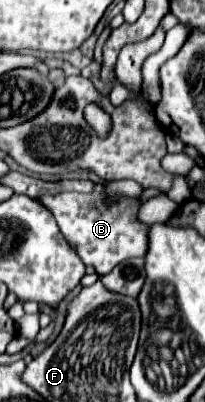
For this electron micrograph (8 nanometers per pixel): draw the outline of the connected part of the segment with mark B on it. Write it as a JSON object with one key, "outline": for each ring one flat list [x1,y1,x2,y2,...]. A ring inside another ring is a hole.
{"outline":[[98,183,92,193,46,193,36,197,46,209,52,211,64,237,76,247,80,259,92,265,102,277,118,263,130,257,144,257,148,249,148,225,136,219,140,203,136,199,118,199,110,205,102,203,104,185]]}

